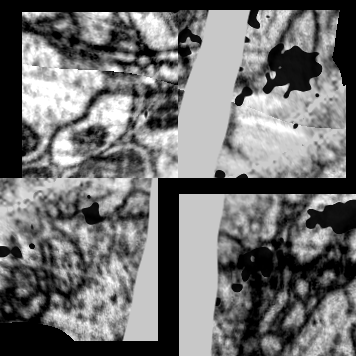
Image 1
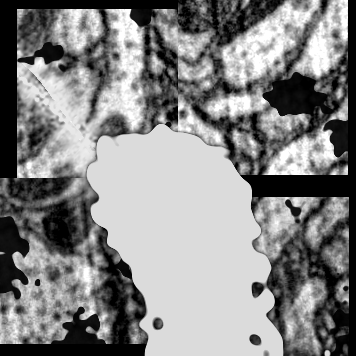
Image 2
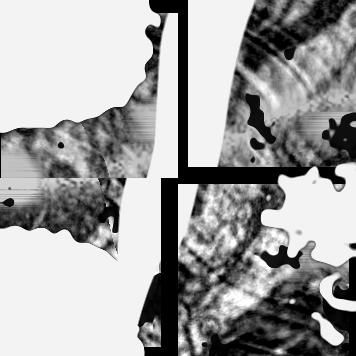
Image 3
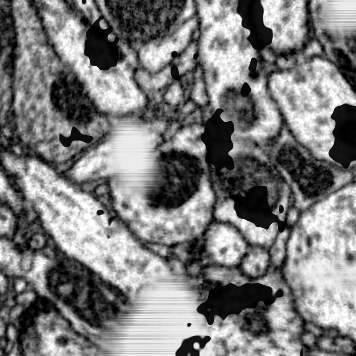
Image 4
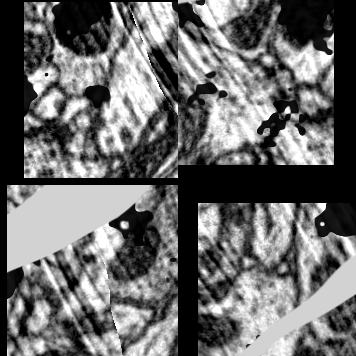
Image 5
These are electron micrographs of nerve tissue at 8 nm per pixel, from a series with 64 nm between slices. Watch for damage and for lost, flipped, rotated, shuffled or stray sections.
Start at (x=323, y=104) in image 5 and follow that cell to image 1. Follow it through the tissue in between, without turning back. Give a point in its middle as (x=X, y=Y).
(x=67, y=207)

